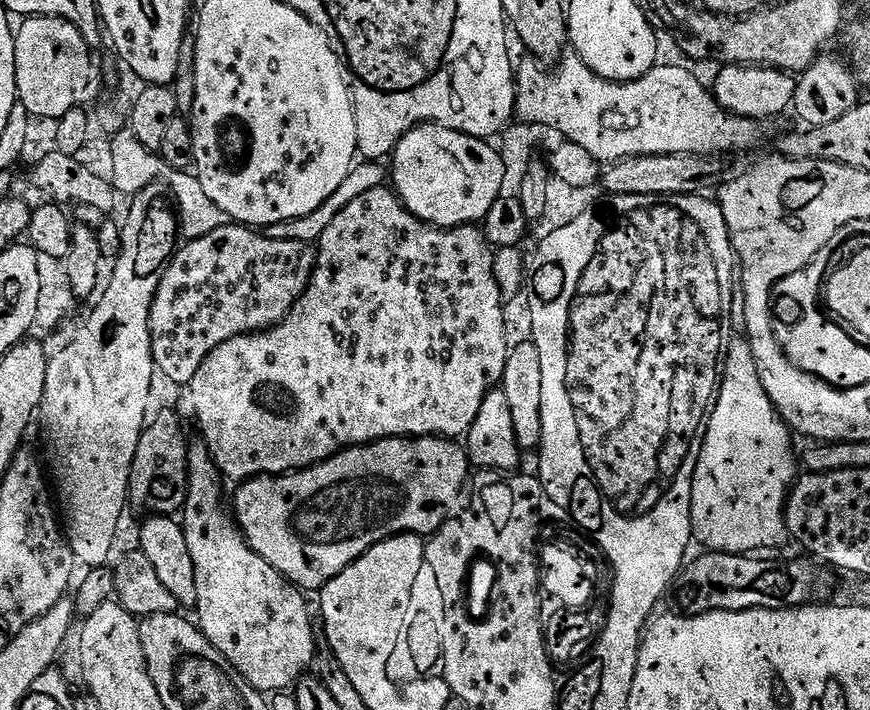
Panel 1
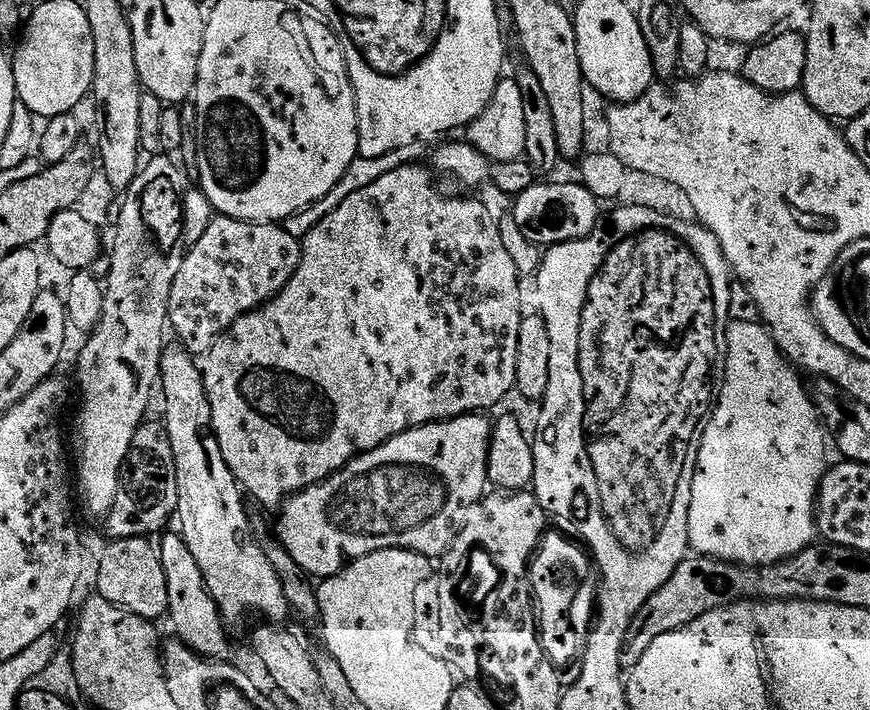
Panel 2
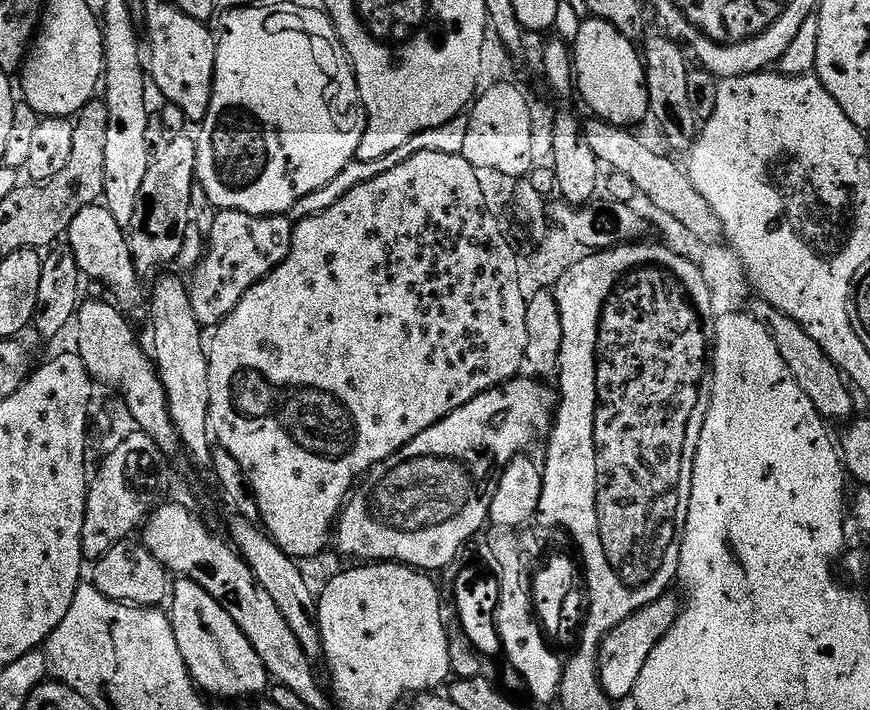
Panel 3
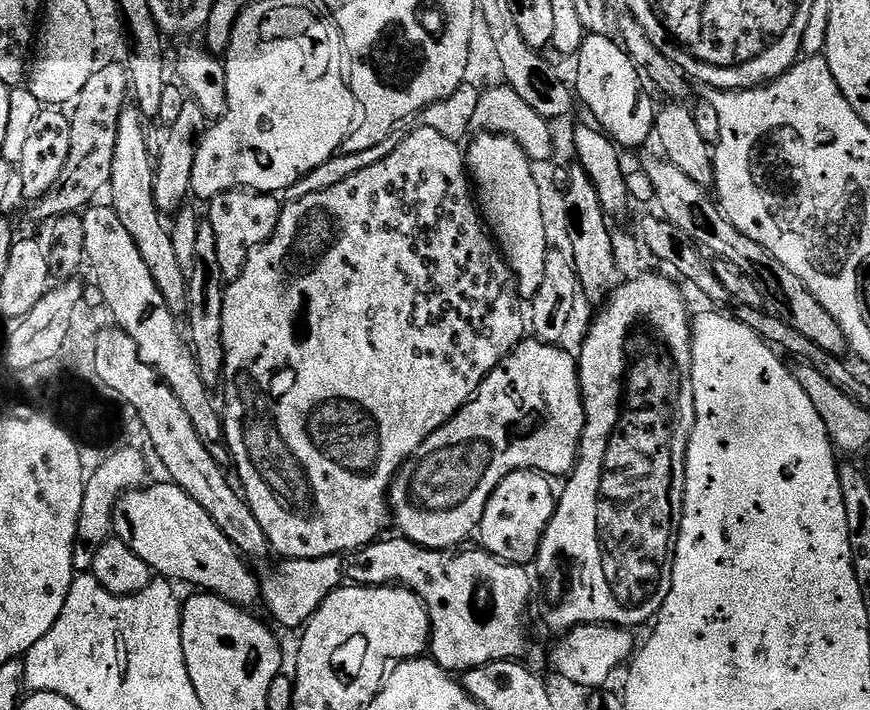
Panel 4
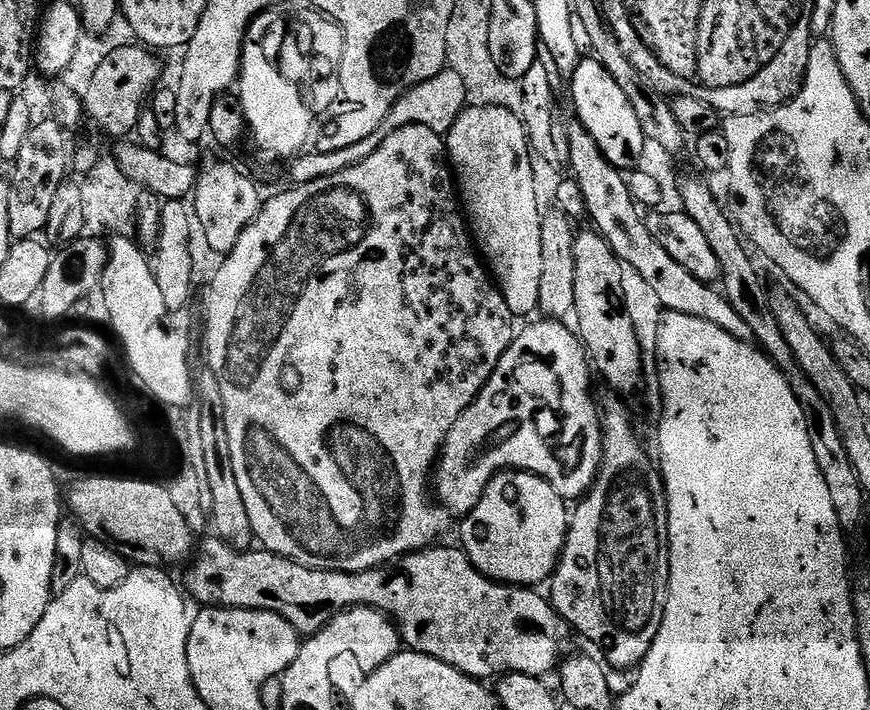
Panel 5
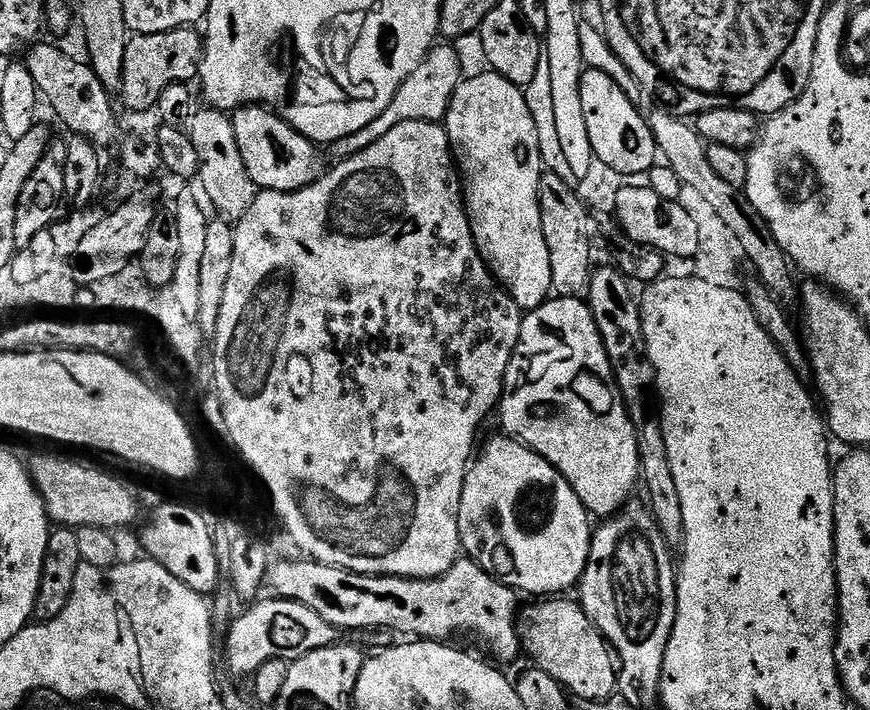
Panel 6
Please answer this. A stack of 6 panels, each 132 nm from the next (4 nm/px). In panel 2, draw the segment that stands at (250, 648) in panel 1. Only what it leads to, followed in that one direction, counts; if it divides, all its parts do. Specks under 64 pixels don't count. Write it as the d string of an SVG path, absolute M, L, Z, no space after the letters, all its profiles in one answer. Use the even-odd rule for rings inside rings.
M183 346L165 347L164 357L160 360L159 391L164 391L164 417L162 423L170 438L170 447L174 450L174 466L178 474L178 506L175 519L180 520L178 531L183 536L186 546L190 546L190 554L194 554L194 562L198 562L198 570L202 570L202 578L206 582L208 592L220 607L220 614L225 621L240 620L253 612L256 616L264 616L268 622L284 622L290 616L286 602L286 594L282 592L282 582L278 582L278 574L274 566L270 566L266 554L262 554L262 546L252 532L252 521L249 509L244 509L245 493L234 478L230 466L226 466L226 458L222 458L222 450L218 446L218 438L212 429L212 411L210 398L204 385L204 370L197 357L187 352Z

